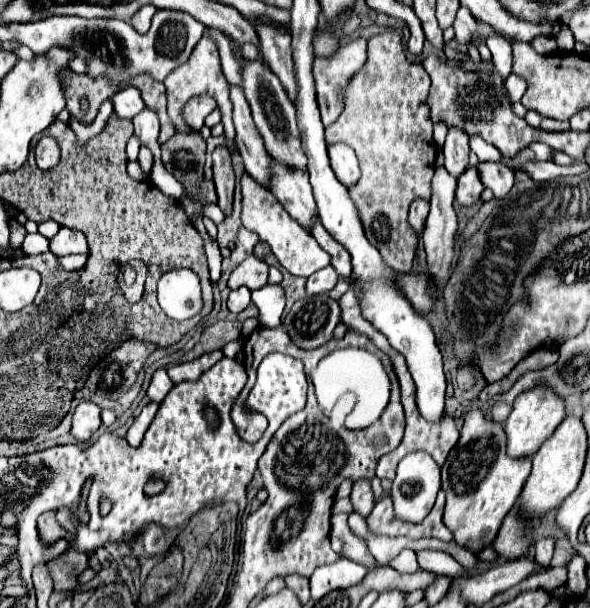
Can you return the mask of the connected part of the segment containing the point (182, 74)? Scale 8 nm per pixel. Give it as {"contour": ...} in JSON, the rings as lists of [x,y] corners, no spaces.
{"contour":[[[208,33],[202,35],[202,39],[200,39],[198,45],[194,47],[190,59],[166,77],[164,85],[166,85],[166,89],[168,89],[168,115],[170,115],[172,121],[176,123],[178,131],[190,131],[184,123],[178,123],[178,121],[180,121],[180,111],[182,111],[182,107],[186,105],[186,101],[188,101],[192,95],[202,95],[202,93],[206,93],[206,95],[210,95],[210,97],[214,97],[214,99],[218,101],[218,109],[222,111],[222,125],[224,125],[224,131],[226,131],[224,137],[226,137],[230,143],[234,143],[232,103],[230,103],[230,97],[228,97],[228,93],[230,93],[230,83],[228,83],[226,77],[222,75],[218,45],[216,45],[216,41],[214,41]]]}

